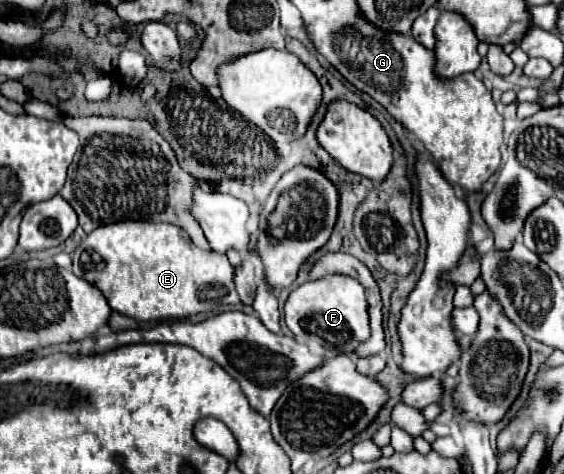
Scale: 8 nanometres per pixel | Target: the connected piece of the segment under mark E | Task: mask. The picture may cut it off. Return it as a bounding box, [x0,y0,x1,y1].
[73,222,237,322]

